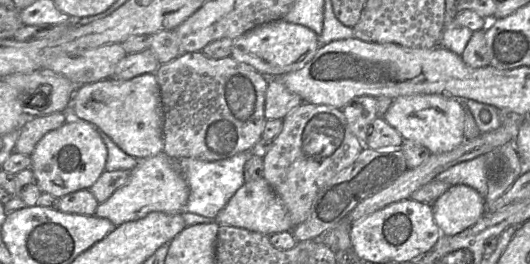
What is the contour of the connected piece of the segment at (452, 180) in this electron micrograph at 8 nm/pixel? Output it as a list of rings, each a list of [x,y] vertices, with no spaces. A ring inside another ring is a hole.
[[[480,155],[475,159],[456,164],[436,176],[435,179],[451,186],[466,185],[477,190],[486,200],[488,184],[485,175],[485,158]]]

